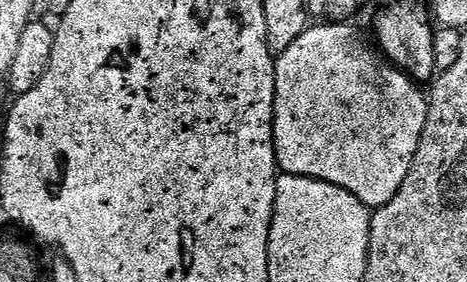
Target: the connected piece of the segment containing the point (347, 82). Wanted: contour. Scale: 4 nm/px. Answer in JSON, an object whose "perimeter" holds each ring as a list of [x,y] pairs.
{"perimeter":[[[324,24],[328,26],[309,25],[308,29],[286,48],[275,59],[276,64],[276,111],[272,117],[272,142],[276,145],[276,164],[283,173],[293,174],[299,178],[313,178],[316,182],[334,184],[346,192],[350,192],[362,205],[369,208],[385,206],[402,188],[402,180],[412,167],[414,156],[418,152],[418,144],[422,140],[422,132],[426,128],[426,116],[428,115],[429,99],[419,85],[409,78],[403,70],[396,69],[391,62],[385,60],[379,49],[370,47],[364,43],[364,38],[352,27],[352,24]]]}

